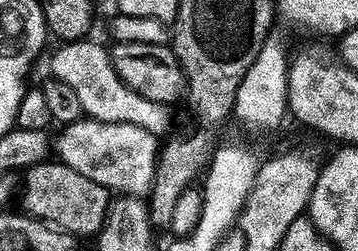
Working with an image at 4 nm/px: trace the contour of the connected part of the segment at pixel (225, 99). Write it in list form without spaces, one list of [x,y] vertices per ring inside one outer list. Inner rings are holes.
[[[172,26],[172,49],[186,74],[186,85],[188,87],[188,103],[194,109],[196,117],[202,121],[208,130],[202,130],[195,138],[174,138],[161,147],[158,160],[158,179],[154,181],[154,192],[149,199],[151,224],[155,231],[169,231],[172,226],[172,218],[175,215],[176,204],[186,190],[195,185],[194,177],[209,167],[216,149],[214,130],[226,121],[231,121],[234,105],[240,92],[240,84],[244,84],[244,76],[256,64],[264,44],[272,34],[256,32],[252,38],[252,44],[248,48],[242,48],[236,56],[214,56],[212,44],[202,44],[202,40],[192,32],[192,26]],[[174,38],[174,42],[173,42]],[[202,170],[202,171],[201,171]]]

